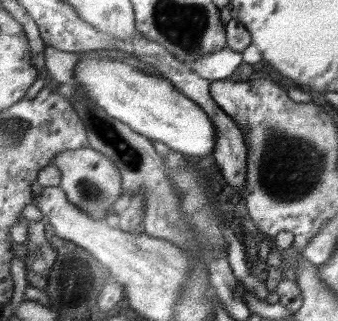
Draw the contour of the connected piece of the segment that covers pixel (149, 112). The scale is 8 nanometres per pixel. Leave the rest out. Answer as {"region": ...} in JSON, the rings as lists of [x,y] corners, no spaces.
{"region":[[[86,51],[74,67],[73,81],[86,90],[106,114],[126,123],[151,142],[158,141],[184,155],[210,155],[217,143],[216,130],[208,114],[167,79],[144,73],[132,65],[100,56],[100,51]]]}

